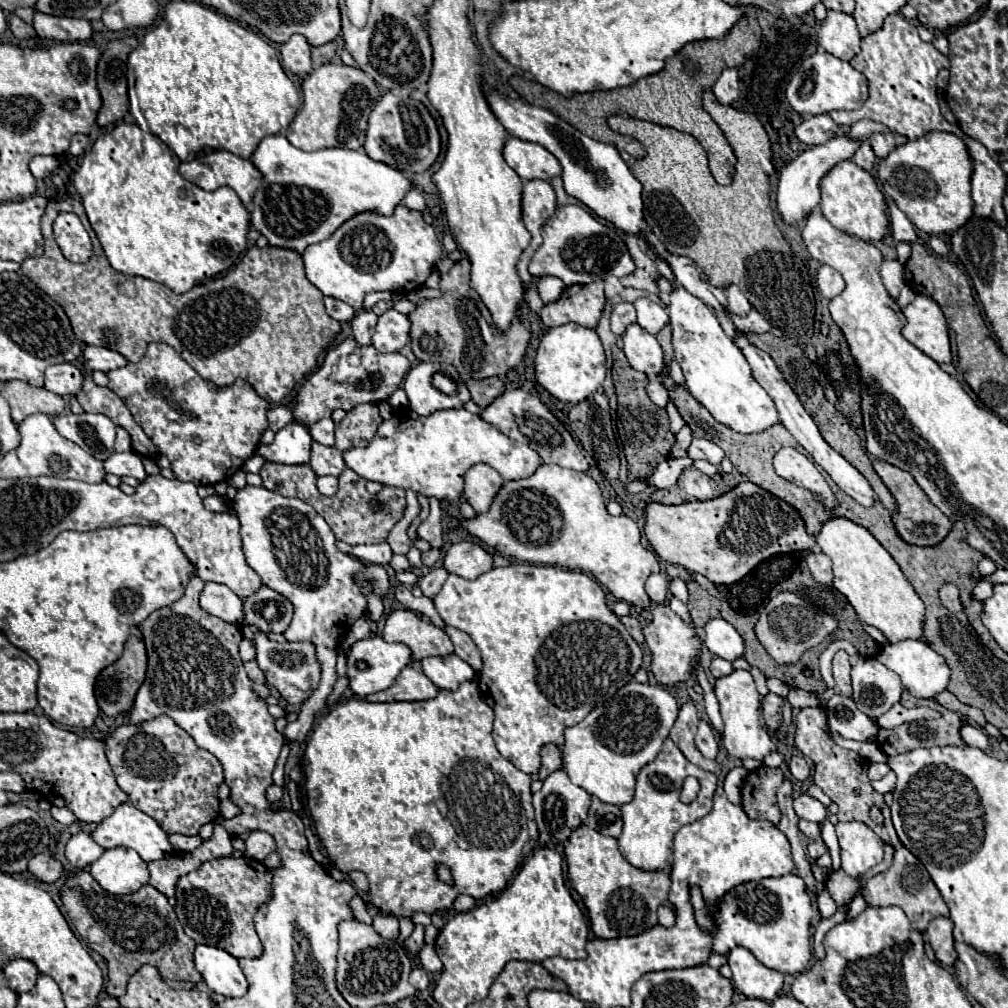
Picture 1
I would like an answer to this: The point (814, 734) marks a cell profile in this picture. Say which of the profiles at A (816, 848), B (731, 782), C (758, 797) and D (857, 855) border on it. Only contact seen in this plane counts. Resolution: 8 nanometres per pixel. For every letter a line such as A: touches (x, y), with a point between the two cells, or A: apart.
A: apart
B: apart
C: apart
D: touches (867, 826)

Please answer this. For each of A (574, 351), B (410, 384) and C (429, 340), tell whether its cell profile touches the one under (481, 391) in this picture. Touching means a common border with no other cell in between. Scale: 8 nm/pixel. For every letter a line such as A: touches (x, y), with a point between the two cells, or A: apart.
A: apart
B: touches (468, 389)
C: touches (484, 378)

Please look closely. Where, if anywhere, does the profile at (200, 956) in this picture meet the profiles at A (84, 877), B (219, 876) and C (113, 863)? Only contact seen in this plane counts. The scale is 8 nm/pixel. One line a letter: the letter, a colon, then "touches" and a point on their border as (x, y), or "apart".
A: touches (196, 968)
B: touches (220, 949)
C: apart

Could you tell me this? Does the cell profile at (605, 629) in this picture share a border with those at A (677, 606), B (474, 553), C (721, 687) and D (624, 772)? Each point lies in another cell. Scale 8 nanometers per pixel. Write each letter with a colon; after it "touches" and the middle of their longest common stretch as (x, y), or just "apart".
A: apart
B: touches (471, 579)
C: apart
D: touches (592, 710)

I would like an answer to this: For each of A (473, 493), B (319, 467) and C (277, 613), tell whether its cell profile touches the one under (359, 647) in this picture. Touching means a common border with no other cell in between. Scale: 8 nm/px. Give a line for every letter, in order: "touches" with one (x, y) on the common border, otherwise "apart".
A: apart
B: apart
C: apart

